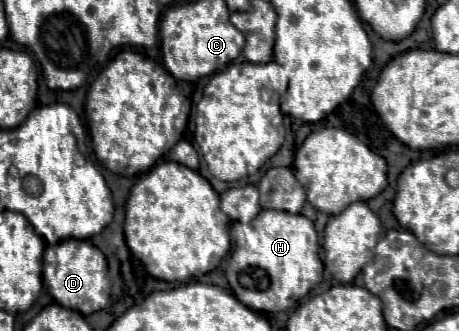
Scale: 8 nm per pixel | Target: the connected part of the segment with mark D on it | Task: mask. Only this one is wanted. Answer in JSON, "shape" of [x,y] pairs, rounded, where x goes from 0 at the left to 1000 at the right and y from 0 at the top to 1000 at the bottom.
{"shape":[[[142,722],[137,734],[105,740],[94,776],[94,861],[129,921],[181,952],[198,952],[237,921],[242,849],[233,831],[233,789],[207,740],[194,740],[194,728]]]}

